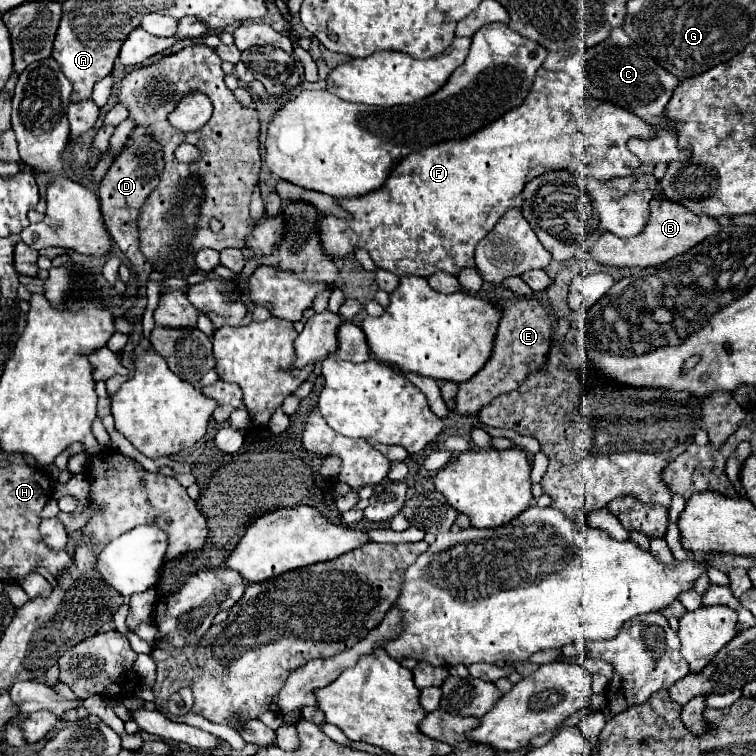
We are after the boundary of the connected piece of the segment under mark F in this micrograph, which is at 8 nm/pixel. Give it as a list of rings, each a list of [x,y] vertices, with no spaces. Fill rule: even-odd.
[[[540,68],[534,78],[532,90],[522,106],[506,112],[500,120],[488,124],[466,140],[450,140],[430,146],[418,154],[410,154],[394,168],[384,188],[370,192],[368,196],[338,200],[338,204],[352,214],[352,220],[344,222],[334,216],[322,214],[322,248],[330,256],[346,256],[360,246],[368,250],[378,268],[390,270],[396,276],[406,276],[412,272],[416,276],[428,278],[436,270],[444,270],[456,276],[464,266],[474,266],[474,248],[492,230],[498,218],[508,208],[522,206],[522,188],[534,176],[540,176],[546,170],[560,168],[570,168],[580,178],[596,180],[610,180],[634,174],[634,168],[640,162],[626,146],[632,136],[650,140],[652,128],[624,108],[590,98],[586,88],[578,86],[568,74]]]

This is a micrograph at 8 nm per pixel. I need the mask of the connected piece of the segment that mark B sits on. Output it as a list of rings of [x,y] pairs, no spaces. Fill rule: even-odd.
[[[654,198],[650,204],[650,218],[648,224],[644,228],[644,234],[632,238],[632,240],[620,240],[618,236],[606,234],[602,236],[590,250],[590,258],[600,262],[600,264],[610,264],[610,266],[638,266],[638,268],[646,268],[646,266],[656,266],[662,264],[686,250],[690,250],[692,246],[696,246],[698,242],[702,242],[706,236],[716,232],[716,220],[710,216],[696,216],[694,212],[688,212],[684,206],[674,204],[670,200],[658,200]]]

